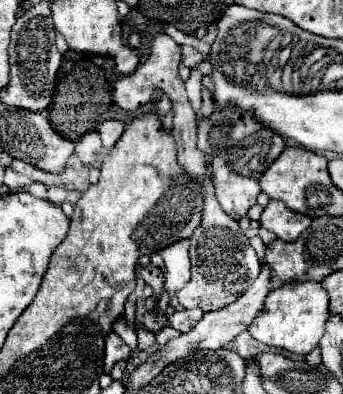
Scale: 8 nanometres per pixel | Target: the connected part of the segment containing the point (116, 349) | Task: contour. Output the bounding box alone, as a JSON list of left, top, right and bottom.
[103,333,131,373]

